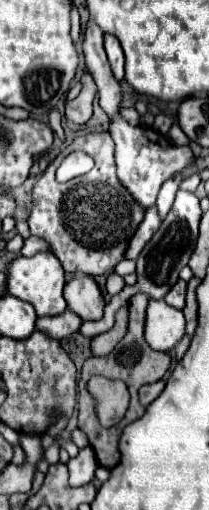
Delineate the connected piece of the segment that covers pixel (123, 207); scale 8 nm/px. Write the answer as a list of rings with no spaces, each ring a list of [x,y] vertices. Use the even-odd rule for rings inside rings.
[[[88,132],[76,136],[74,142],[64,148],[36,180],[32,190],[32,212],[28,218],[28,226],[32,236],[48,242],[52,254],[60,260],[66,272],[100,276],[110,274],[114,266],[124,258],[142,218],[144,208],[134,200],[130,192],[126,192],[116,176],[112,136],[108,132]],[[74,150],[84,150],[86,154],[90,154],[96,162],[96,168],[70,182],[54,182],[54,172],[60,160]]]

